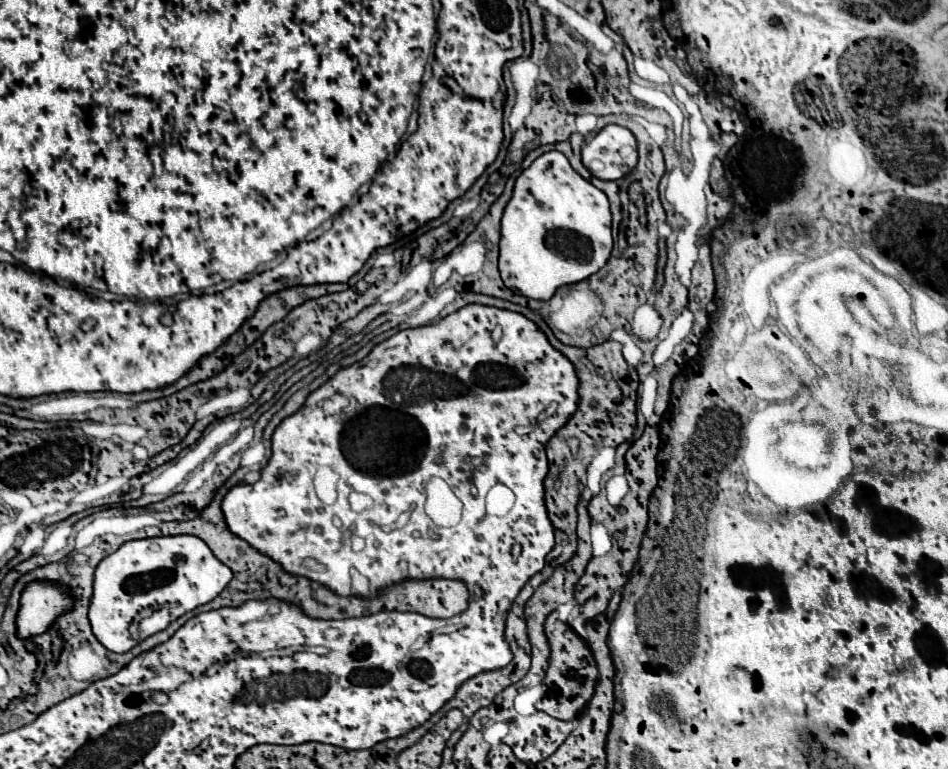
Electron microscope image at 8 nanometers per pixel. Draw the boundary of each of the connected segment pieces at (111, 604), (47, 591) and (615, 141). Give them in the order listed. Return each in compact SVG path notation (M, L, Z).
M175 535L175 537L153 537L153 539L127 541L115 553L103 557L95 569L93 597L89 603L89 621L91 621L93 635L109 651L125 653L137 645L137 641L131 639L131 633L129 633L129 625L133 621L139 623L139 639L143 641L149 635L165 629L171 621L179 619L187 611L193 611L195 607L215 599L227 587L231 577L233 577L231 569L223 565L199 537Z
M51 581L27 585L17 613L17 635L27 639L47 631L55 623L57 615L69 611L71 607L73 597L65 587Z
M605 125L585 147L585 167L599 179L621 179L637 165L637 139L621 125Z

